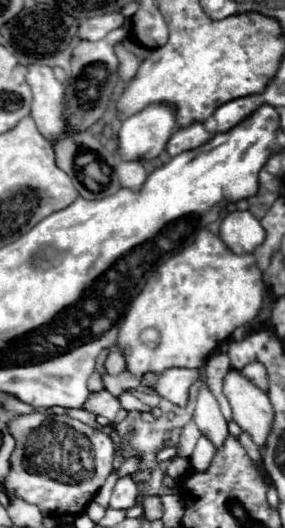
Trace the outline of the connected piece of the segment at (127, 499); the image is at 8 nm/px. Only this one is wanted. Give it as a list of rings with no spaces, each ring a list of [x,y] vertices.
[[[125,476],[125,478],[119,478],[115,488],[113,488],[113,494],[111,494],[111,502],[109,506],[111,508],[131,508],[135,506],[135,496],[137,496],[139,488],[137,484],[131,480],[131,476]]]

